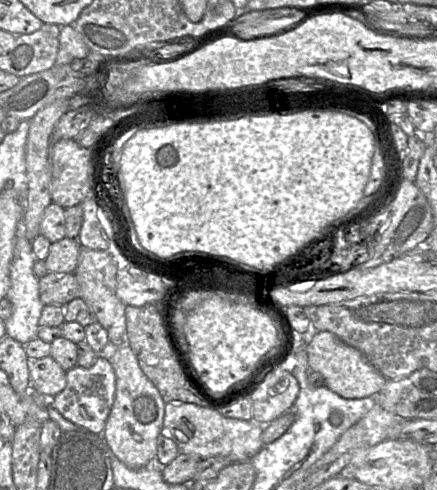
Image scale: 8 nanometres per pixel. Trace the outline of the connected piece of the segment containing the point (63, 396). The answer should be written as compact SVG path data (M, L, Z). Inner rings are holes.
M108 353L98 354L95 363L89 368L78 365L66 371L66 387L49 399L49 403L64 418L92 433L101 434L112 408L116 390L115 372Z

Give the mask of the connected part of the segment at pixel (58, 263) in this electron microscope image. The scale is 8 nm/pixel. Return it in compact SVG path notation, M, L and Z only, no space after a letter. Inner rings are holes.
M65 237L50 245L46 268L54 273L74 273L78 265L81 245L77 239Z

